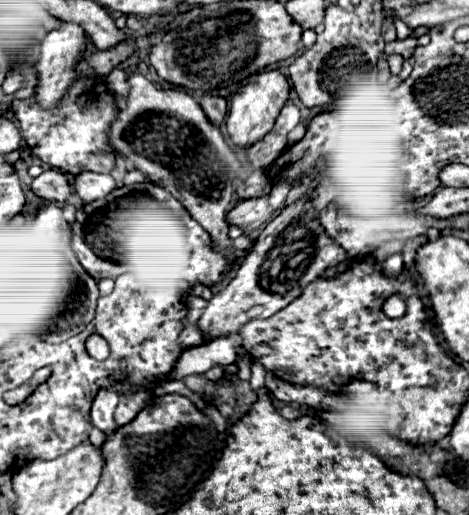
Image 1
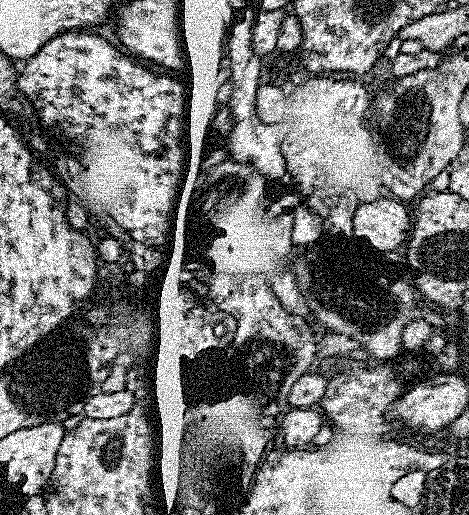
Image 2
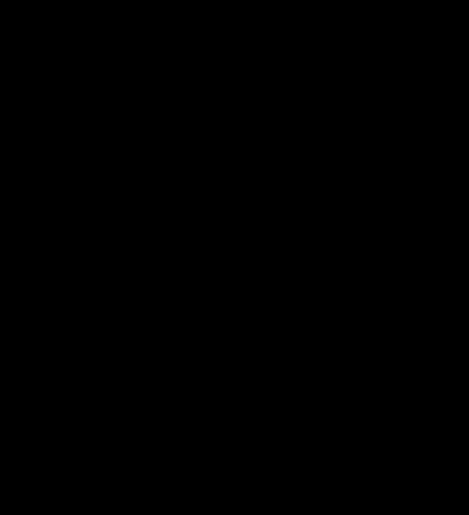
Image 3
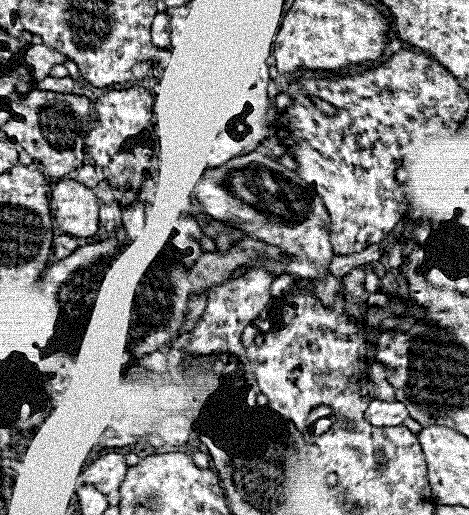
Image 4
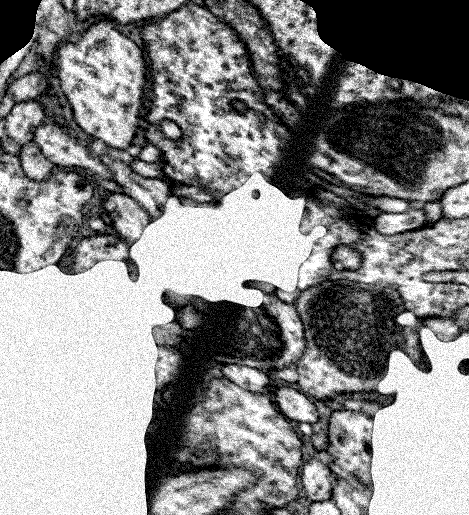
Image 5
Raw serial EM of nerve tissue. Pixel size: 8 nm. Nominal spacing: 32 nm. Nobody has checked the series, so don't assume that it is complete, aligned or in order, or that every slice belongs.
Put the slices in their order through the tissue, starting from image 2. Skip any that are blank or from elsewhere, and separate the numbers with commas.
2, 4, 1, 5

